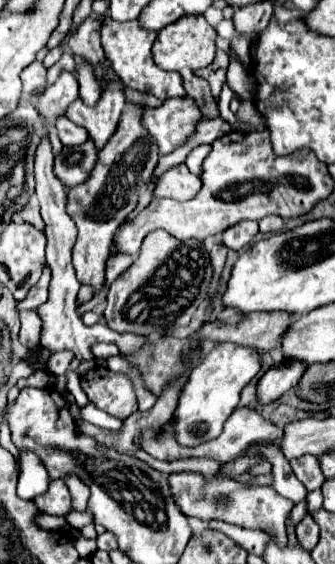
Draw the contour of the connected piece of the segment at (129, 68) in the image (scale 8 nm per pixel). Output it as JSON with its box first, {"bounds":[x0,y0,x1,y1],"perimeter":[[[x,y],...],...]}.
{"bounds":[102,16,186,98],"perimeter":[[[106,16],[102,24],[102,48],[106,52],[106,58],[112,62],[112,68],[116,74],[122,78],[122,82],[134,90],[148,90],[156,98],[170,98],[170,96],[180,96],[186,94],[182,86],[182,78],[178,72],[166,72],[156,66],[152,60],[150,48],[156,40],[156,32],[148,32],[138,26],[136,20],[132,22],[116,22],[110,16]]]}

